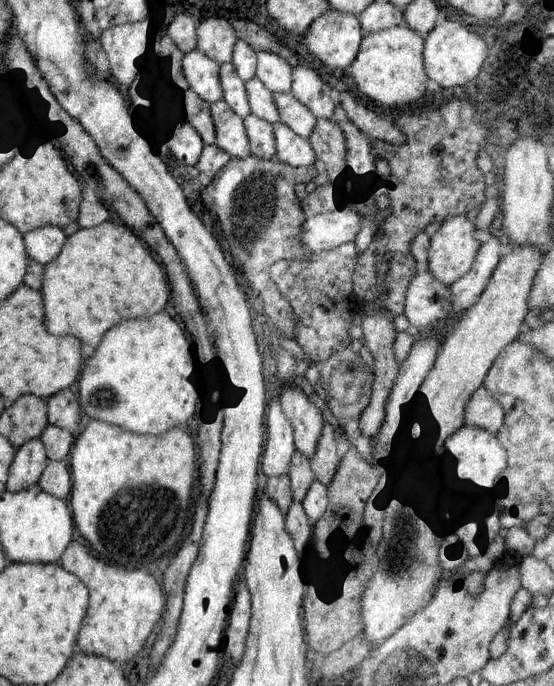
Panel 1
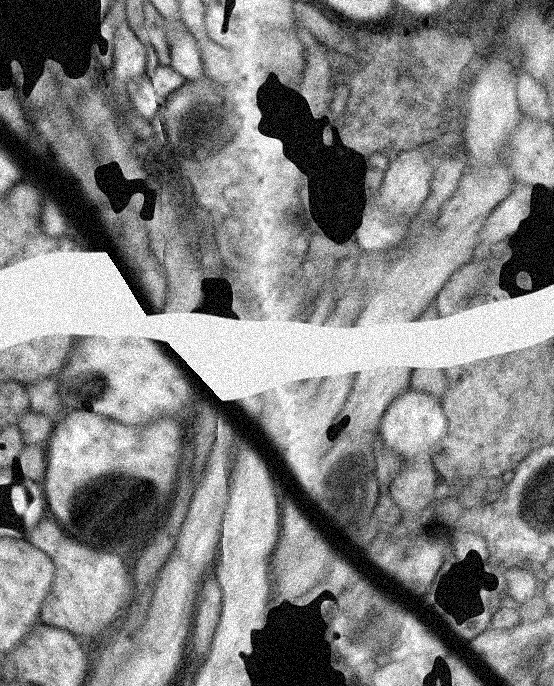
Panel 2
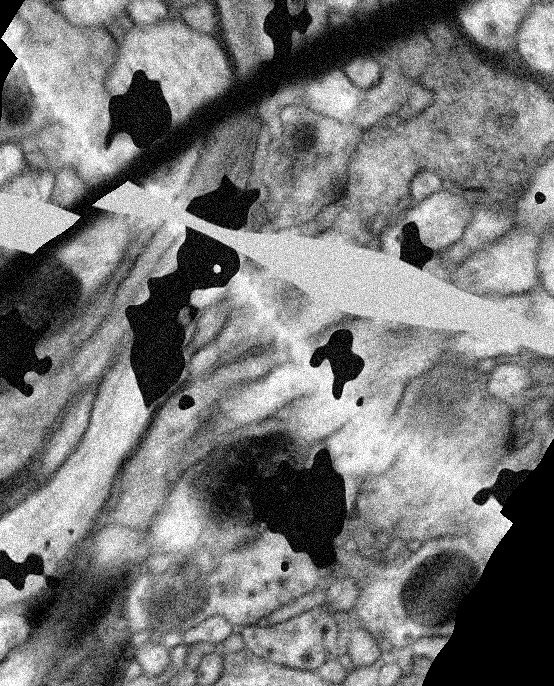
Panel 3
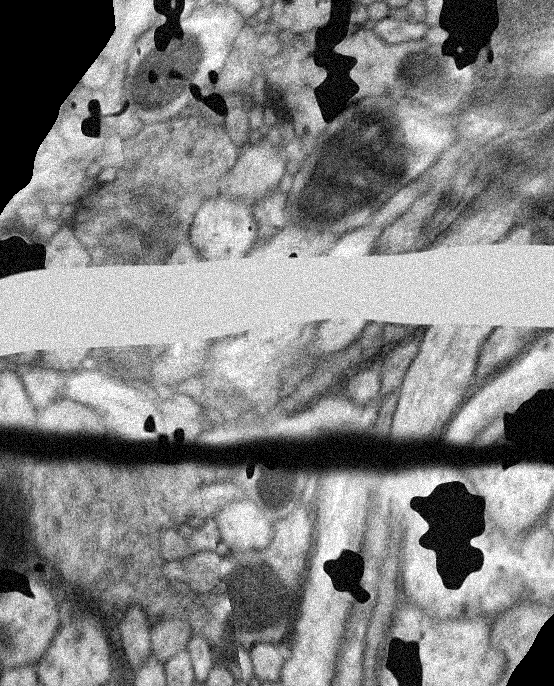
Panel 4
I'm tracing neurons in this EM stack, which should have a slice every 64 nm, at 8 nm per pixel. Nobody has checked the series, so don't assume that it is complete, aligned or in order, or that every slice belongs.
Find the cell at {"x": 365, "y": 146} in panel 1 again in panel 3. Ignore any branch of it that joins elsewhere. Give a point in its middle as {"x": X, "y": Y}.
{"x": 392, "y": 91}

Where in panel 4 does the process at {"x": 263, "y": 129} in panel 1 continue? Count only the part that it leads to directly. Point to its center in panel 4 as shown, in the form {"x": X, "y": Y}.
{"x": 220, "y": 681}

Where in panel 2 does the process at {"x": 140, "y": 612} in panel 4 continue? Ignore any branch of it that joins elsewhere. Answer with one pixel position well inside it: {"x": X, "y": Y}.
{"x": 333, "y": 37}

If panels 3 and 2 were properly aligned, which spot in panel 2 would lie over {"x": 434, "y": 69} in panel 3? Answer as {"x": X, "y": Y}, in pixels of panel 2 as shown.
{"x": 337, "y": 65}

